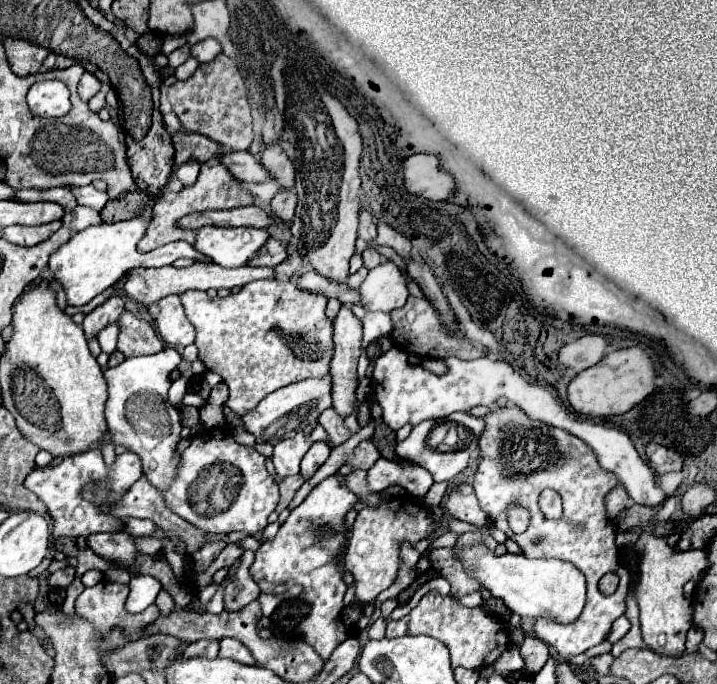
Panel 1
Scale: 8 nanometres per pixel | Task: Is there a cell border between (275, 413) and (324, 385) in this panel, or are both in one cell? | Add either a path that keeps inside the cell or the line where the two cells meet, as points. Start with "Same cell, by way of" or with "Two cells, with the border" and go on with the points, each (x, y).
Same cell, by way of (299, 400)

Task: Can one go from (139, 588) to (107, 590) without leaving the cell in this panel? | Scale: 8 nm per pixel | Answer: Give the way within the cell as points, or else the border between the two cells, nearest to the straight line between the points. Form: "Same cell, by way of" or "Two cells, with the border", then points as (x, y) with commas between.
Two cells, with the border (129, 585), (130, 595), (128, 595), (128, 598), (126, 599), (124, 605), (128, 613), (142, 613), (142, 611), (145, 611), (150, 605), (154, 604)

